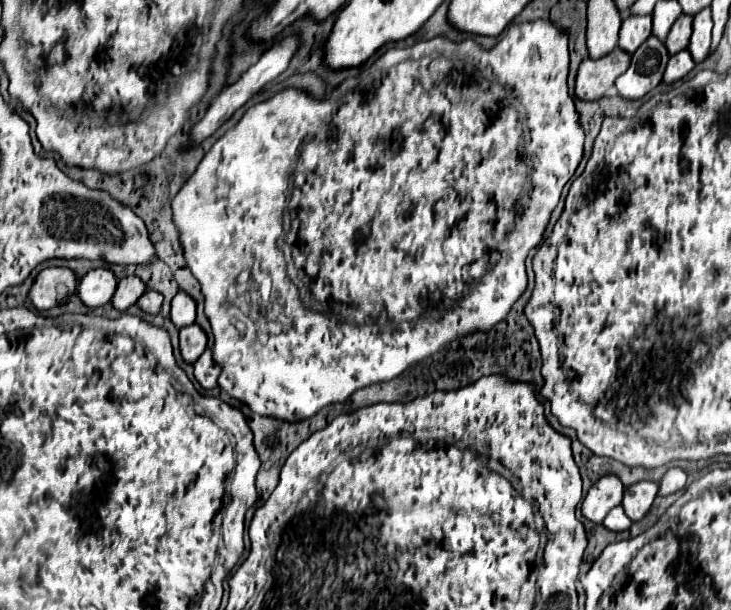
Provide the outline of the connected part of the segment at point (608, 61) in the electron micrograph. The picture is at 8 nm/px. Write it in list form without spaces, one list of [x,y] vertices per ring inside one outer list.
[[[615,47],[601,59],[585,59],[575,79],[575,95],[583,101],[601,99],[615,79],[629,67],[629,55]]]

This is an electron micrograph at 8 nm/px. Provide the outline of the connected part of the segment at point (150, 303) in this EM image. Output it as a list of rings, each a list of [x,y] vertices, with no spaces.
[[[147,291],[141,299],[139,299],[139,307],[145,311],[145,313],[151,313],[151,315],[157,315],[161,311],[161,303],[163,303],[163,295],[161,293],[155,293],[155,291]]]

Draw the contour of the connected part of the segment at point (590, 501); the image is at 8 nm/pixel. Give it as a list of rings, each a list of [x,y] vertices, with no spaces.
[[[615,475],[601,477],[583,499],[583,507],[581,507],[583,517],[593,523],[601,523],[607,517],[607,513],[621,503],[623,491],[625,487],[619,481],[619,477]]]

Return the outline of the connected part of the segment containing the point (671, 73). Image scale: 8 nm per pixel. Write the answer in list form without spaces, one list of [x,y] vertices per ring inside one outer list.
[[[679,51],[677,55],[671,55],[665,75],[663,75],[663,83],[671,85],[671,83],[683,79],[693,67],[695,67],[695,61],[691,59],[691,55],[687,51]]]

